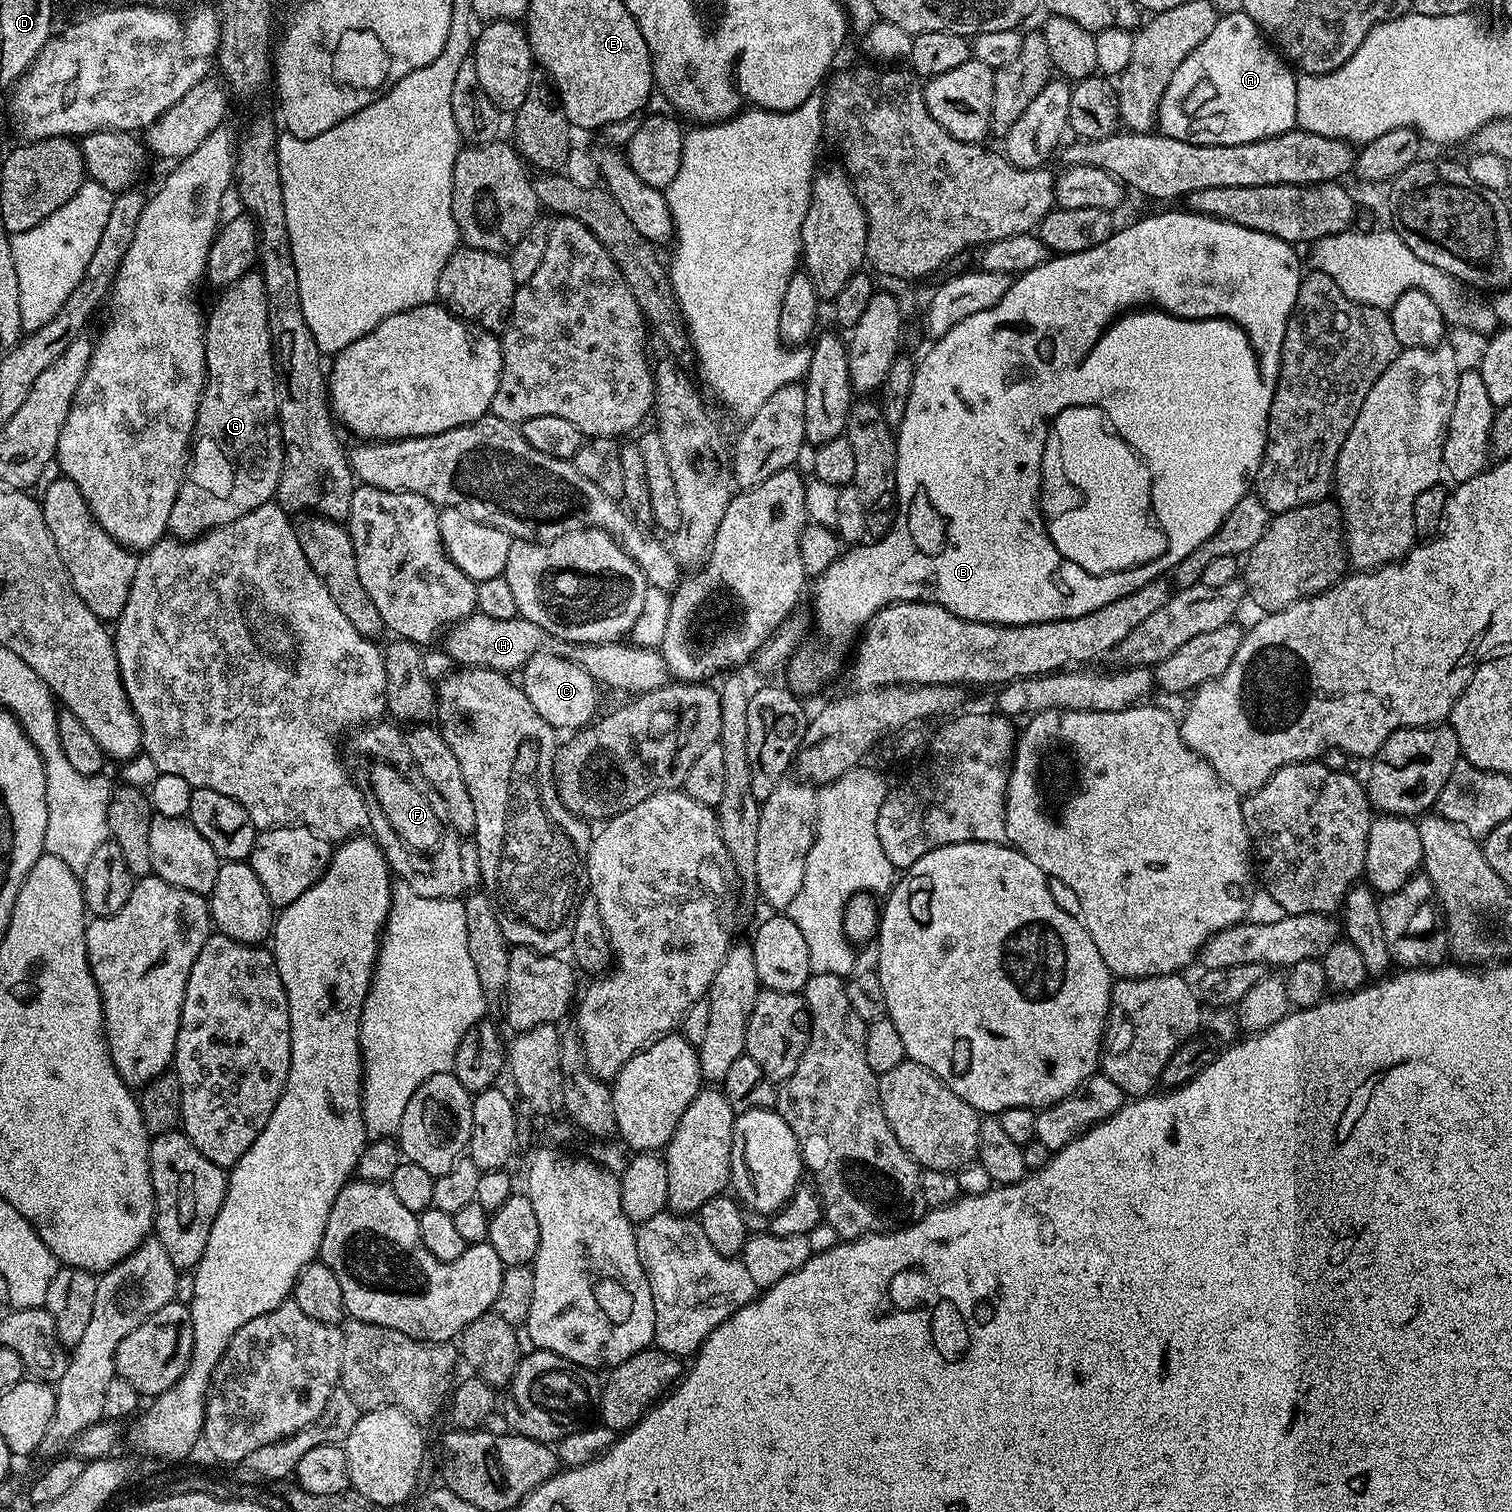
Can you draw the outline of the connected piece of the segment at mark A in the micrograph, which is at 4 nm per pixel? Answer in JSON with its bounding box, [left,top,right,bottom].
[1156,10,1298,145]

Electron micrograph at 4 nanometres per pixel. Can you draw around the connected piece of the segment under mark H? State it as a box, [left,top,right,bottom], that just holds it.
[442,610,548,674]

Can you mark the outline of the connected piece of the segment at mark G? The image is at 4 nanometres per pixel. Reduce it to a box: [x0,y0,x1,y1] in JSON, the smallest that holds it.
[168,270,284,540]

